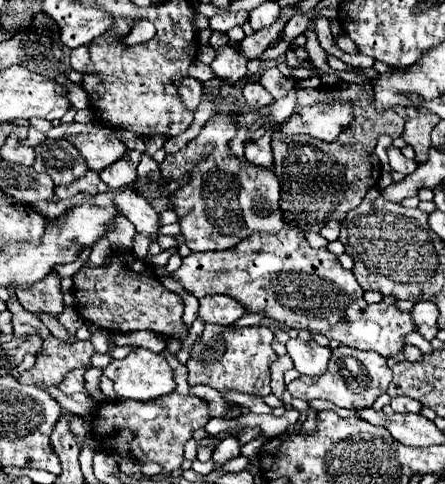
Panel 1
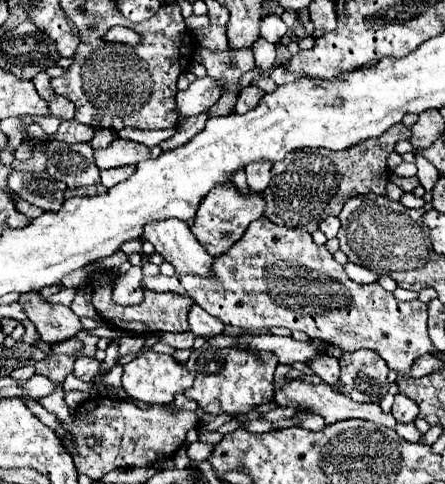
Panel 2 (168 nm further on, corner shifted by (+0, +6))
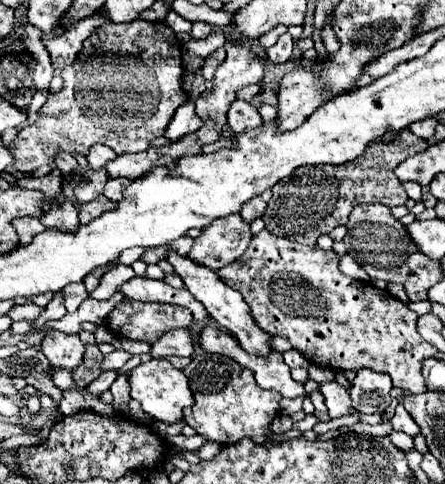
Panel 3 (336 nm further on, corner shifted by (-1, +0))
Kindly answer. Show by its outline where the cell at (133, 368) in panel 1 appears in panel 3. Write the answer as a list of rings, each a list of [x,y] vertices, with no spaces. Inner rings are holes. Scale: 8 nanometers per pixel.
[[[151,359],[131,371],[131,397],[141,403],[143,411],[165,423],[177,423],[183,419],[183,409],[193,405],[193,393],[189,381],[181,369],[175,369],[167,359]]]

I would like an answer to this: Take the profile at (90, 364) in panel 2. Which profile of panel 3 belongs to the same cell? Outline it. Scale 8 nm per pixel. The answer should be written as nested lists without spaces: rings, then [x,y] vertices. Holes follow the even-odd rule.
[[[113,351],[113,353],[103,357],[101,371],[105,371],[105,369],[121,369],[125,365],[125,361],[129,361],[129,359],[131,359],[131,353],[127,353],[127,351]]]

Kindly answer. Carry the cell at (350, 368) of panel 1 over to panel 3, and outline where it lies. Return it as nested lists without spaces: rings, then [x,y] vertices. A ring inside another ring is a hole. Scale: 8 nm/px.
[[[359,369],[353,379],[351,401],[359,413],[383,413],[391,405],[391,377],[371,369]]]

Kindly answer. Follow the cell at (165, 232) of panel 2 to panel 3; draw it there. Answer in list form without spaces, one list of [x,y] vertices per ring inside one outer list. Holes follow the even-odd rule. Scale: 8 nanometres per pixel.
[[[167,249],[167,261],[173,265],[175,273],[181,275],[181,279],[183,279],[185,287],[191,291],[191,295],[193,295],[197,301],[201,301],[201,303],[205,305],[209,317],[215,319],[221,327],[229,329],[229,331],[237,337],[237,341],[245,347],[245,351],[255,353],[255,355],[267,355],[267,353],[271,351],[271,347],[269,347],[269,339],[271,339],[271,337],[269,337],[265,331],[261,331],[261,329],[257,327],[257,323],[251,319],[249,307],[247,307],[247,303],[243,301],[243,297],[241,297],[239,291],[235,291],[235,289],[231,289],[227,283],[223,283],[223,281],[219,279],[219,275],[217,275],[213,269],[195,263],[195,261],[189,259],[187,255],[179,255],[175,249]]]

